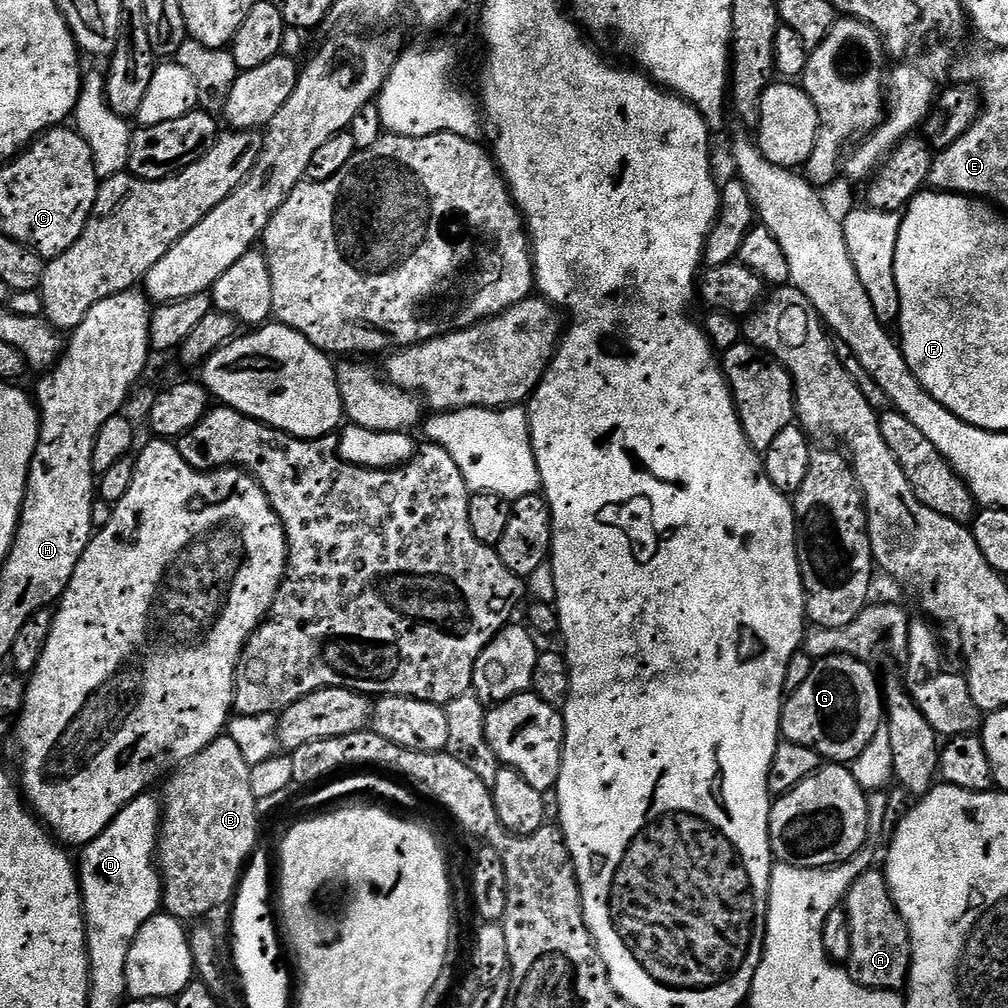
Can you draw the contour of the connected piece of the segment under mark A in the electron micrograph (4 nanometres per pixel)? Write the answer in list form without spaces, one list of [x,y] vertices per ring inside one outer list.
[[[883,871],[864,872],[853,882],[846,911],[850,922],[848,972],[864,988],[903,989],[908,983],[908,971],[912,965],[912,943],[906,922],[894,906]]]

